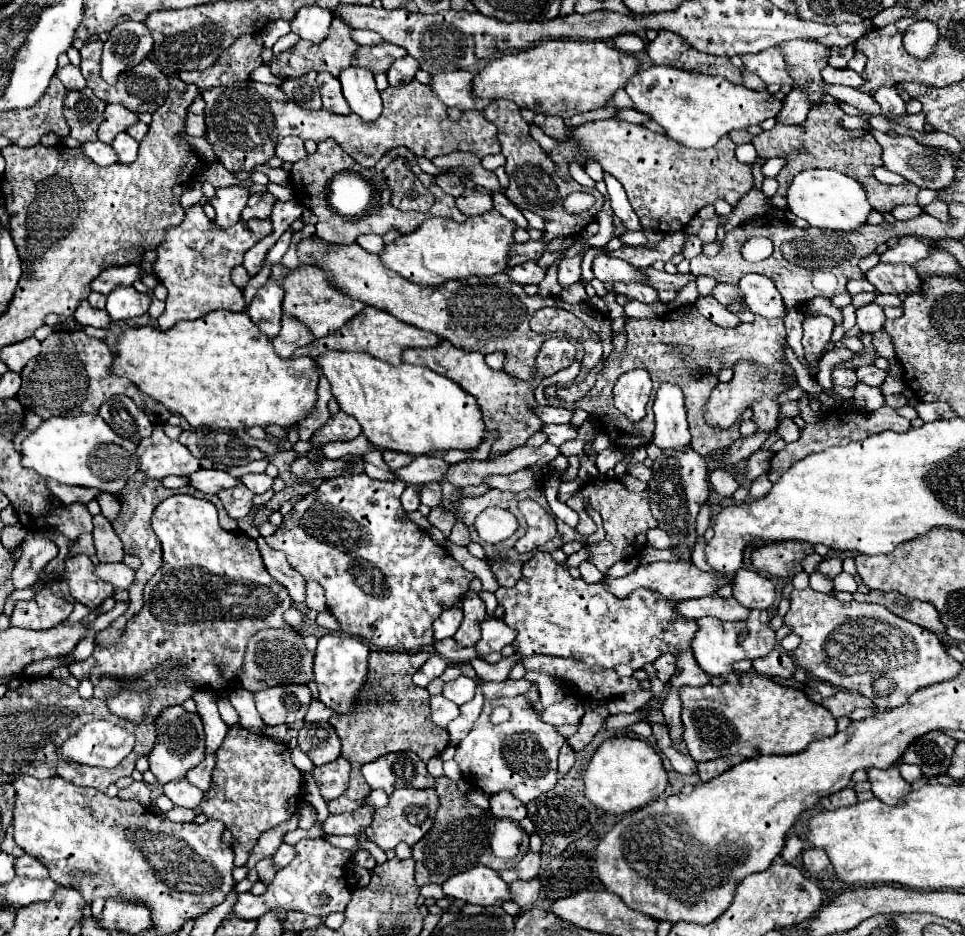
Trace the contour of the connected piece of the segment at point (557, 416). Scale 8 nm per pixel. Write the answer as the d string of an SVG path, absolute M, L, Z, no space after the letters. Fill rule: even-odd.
M537 406L535 414L545 424L569 424L573 418L573 412L567 408L555 408L555 406Z

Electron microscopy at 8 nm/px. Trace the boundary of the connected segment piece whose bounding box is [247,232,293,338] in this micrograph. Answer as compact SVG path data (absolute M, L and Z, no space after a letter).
M283 232L281 240L277 240L277 244L267 252L265 262L271 264L271 272L269 278L265 282L265 286L261 286L247 310L247 314L253 318L253 322L261 328L261 332L265 332L269 338L277 336L279 326L281 326L281 302L283 302L283 280L289 274L289 268L281 264L283 254L287 252L289 244L291 244L291 236L293 232Z

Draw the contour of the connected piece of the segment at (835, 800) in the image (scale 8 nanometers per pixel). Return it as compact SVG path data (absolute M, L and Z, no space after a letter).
M843 788L827 798L821 800L821 806L827 808L827 810L833 810L833 808L839 808L839 806L849 806L849 804L855 804L857 802L857 794L853 788Z

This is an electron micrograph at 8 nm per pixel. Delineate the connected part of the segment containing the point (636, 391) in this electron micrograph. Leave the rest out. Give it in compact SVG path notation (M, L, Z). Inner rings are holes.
M633 370L619 378L613 389L615 407L633 422L645 416L645 404L651 394L651 376L645 370Z

